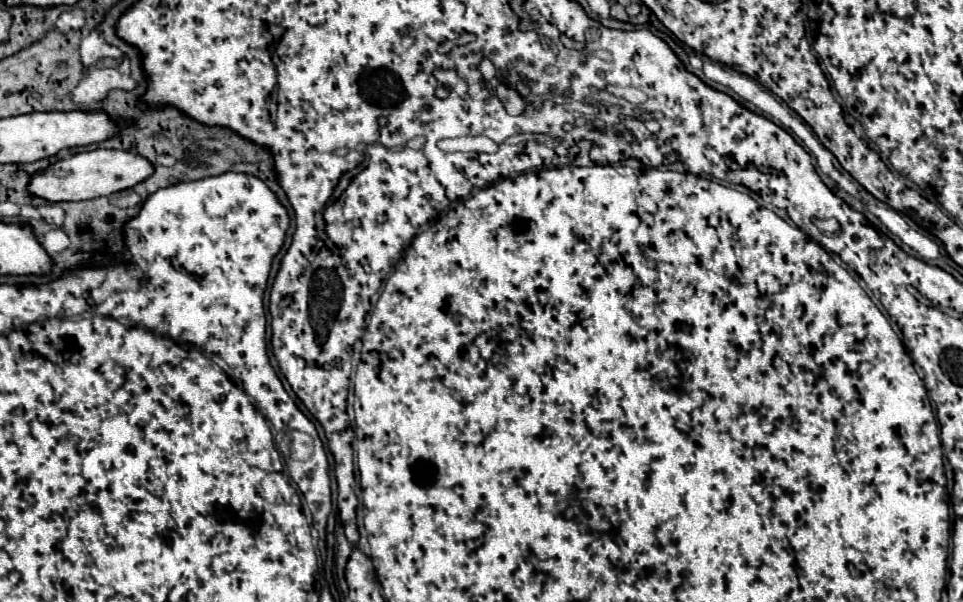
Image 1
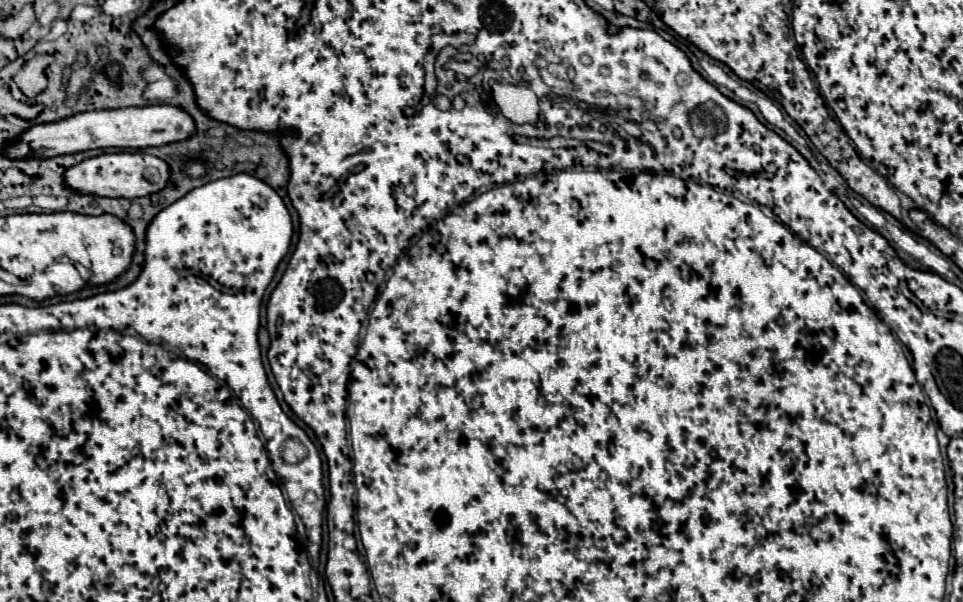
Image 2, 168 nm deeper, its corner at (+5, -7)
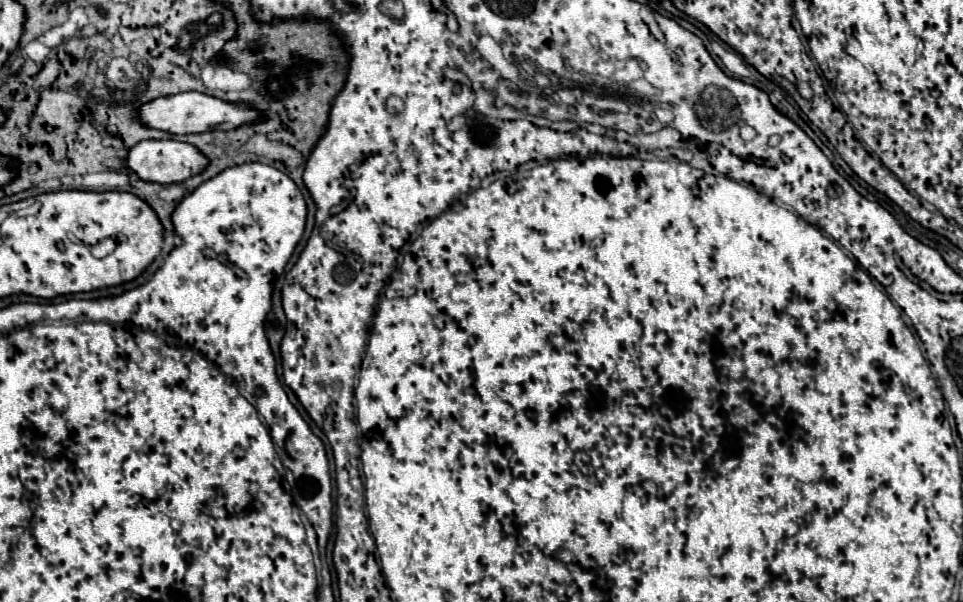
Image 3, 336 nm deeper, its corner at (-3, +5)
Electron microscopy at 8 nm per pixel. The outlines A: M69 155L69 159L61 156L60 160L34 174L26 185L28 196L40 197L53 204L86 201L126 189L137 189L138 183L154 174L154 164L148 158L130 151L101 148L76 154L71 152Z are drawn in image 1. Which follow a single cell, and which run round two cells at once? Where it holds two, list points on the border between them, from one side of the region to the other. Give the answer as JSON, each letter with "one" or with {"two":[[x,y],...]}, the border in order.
{"A":"one"}

